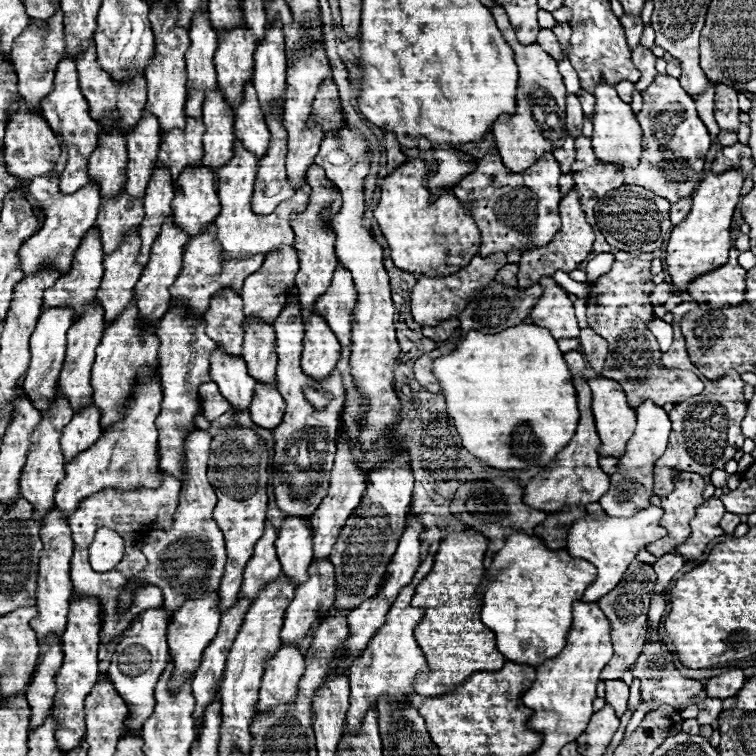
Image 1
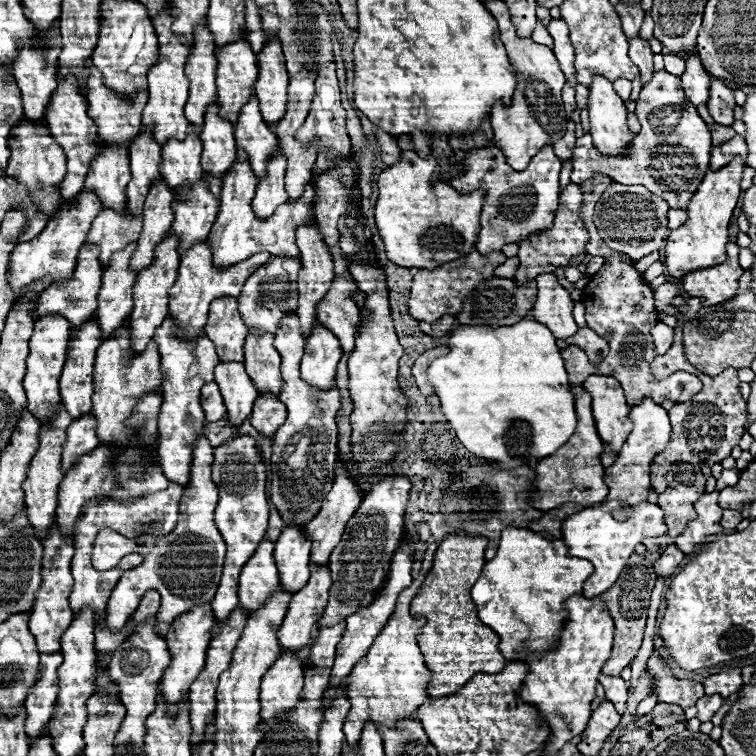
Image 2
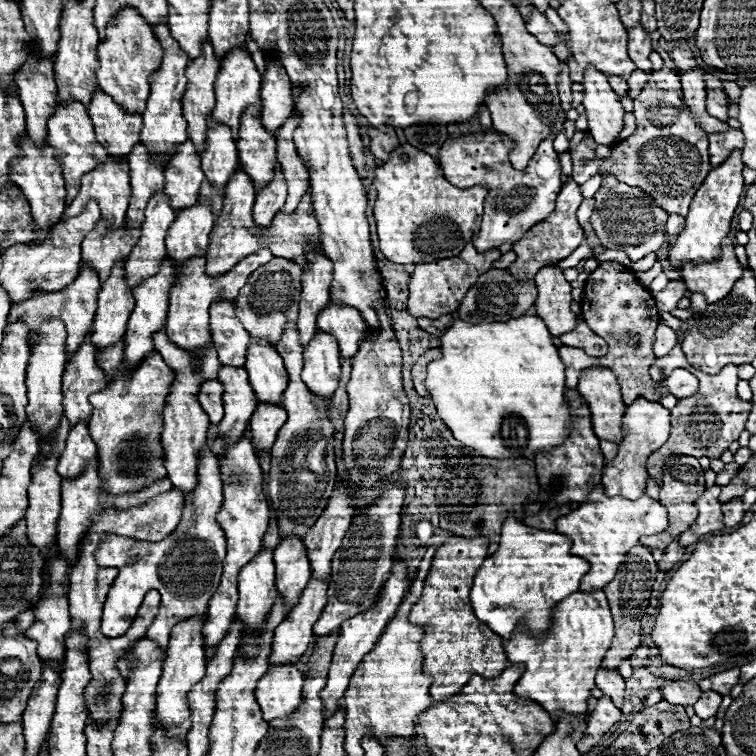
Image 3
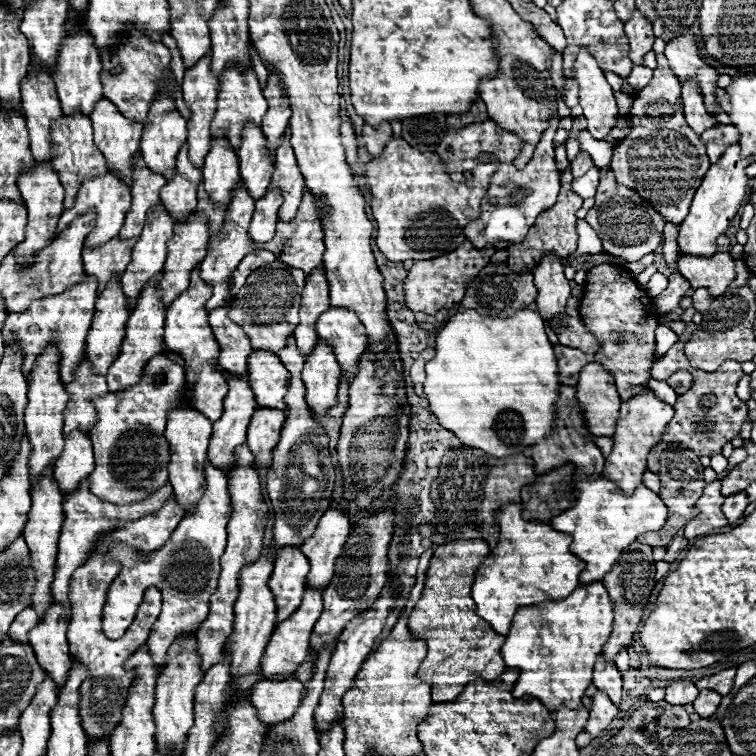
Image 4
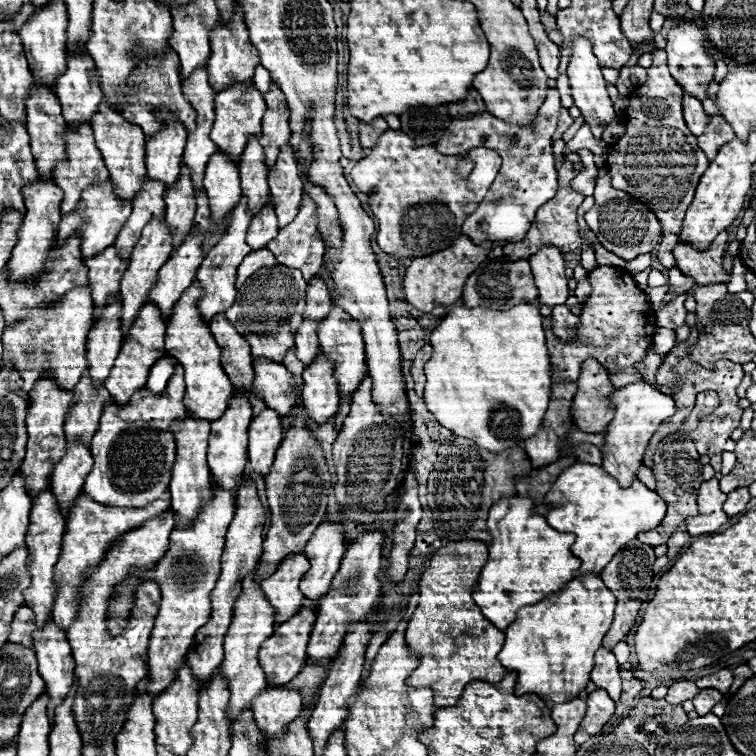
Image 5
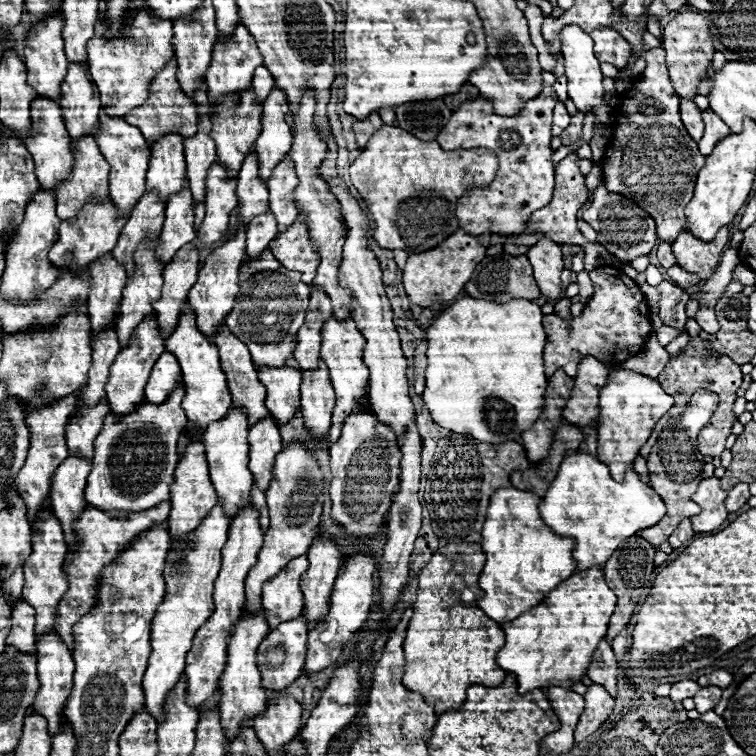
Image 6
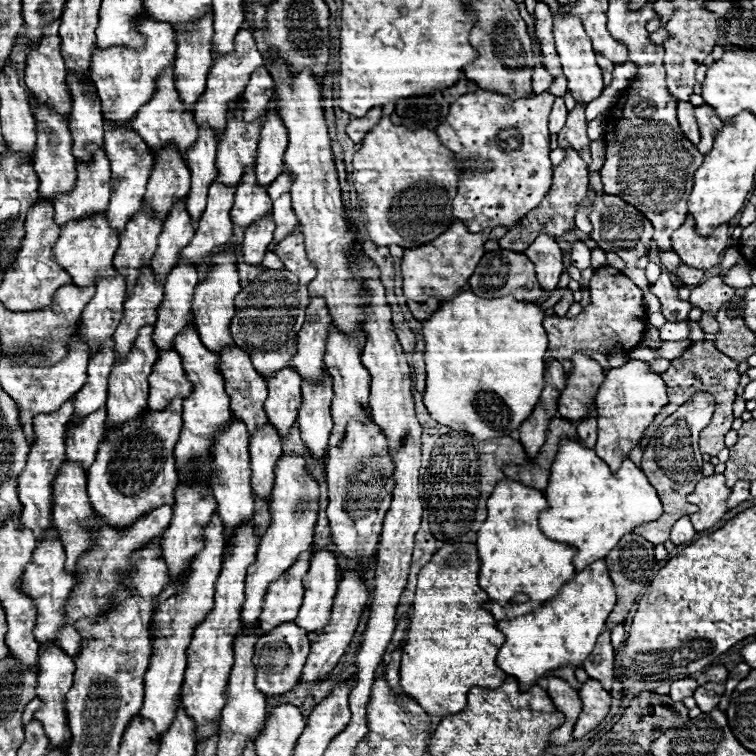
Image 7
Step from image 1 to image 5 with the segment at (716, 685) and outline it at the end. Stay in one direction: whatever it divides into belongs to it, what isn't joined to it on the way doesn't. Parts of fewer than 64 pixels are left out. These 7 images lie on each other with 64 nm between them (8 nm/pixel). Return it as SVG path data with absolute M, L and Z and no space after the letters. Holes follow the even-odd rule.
M722 668L722 670L718 670L716 674L698 678L698 680L696 680L696 686L698 686L698 688L716 688L716 690L720 690L720 692L728 692L730 686L732 686L732 670Z

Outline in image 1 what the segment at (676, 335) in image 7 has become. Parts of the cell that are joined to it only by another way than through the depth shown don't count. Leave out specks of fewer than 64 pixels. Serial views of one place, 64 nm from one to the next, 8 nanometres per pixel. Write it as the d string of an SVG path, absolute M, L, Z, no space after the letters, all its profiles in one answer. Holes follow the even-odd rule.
M652 320L652 324L648 324L648 330L656 336L658 344L660 344L660 352L666 352L672 344L672 326L666 324L664 320Z

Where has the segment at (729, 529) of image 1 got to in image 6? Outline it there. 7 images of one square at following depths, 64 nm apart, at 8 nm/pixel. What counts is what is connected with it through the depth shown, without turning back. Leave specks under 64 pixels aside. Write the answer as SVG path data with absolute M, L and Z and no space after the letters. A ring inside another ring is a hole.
M740 482L736 484L730 492L728 492L728 498L726 498L726 510L728 512L736 512L738 508L742 508L750 498L750 492L748 492L748 484L746 482Z

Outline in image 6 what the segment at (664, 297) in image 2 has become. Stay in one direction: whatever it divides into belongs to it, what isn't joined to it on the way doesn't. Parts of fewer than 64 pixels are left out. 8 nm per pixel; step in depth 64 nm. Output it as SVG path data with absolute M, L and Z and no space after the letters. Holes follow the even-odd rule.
M679 265L672 266L667 270L667 274L670 280L682 289L687 289L700 282L700 279L696 273L689 273L682 269Z

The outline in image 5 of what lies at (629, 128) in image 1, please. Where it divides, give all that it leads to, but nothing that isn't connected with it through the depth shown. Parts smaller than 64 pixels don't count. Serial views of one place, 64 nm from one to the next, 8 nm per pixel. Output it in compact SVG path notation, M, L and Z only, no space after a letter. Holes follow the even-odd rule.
M582 36L572 38L570 48L572 48L572 54L570 54L570 64L568 64L568 78L570 78L570 90L572 90L574 104L580 108L582 116L590 124L594 138L601 140L606 126L616 118L616 112L612 108L612 100L606 92L606 80L602 78L600 64L598 64L596 56L592 54L592 44L588 38L582 38Z

